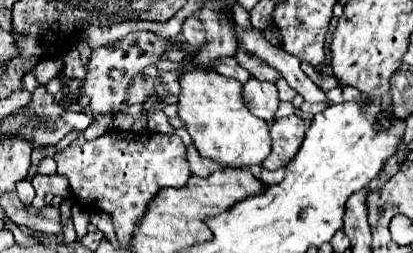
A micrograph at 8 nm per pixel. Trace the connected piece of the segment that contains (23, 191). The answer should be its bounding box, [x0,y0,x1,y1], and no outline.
[17,179,35,205]

